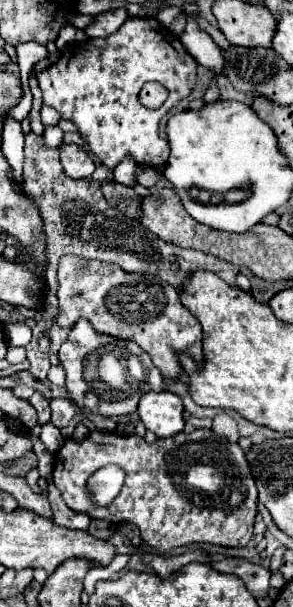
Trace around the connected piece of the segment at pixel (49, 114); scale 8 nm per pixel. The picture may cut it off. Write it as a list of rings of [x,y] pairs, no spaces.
[[[42,105],[40,109],[40,117],[42,117],[42,123],[44,127],[50,127],[50,125],[56,125],[60,121],[60,113],[48,105]]]

